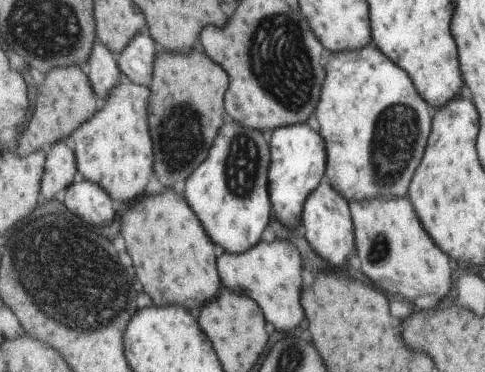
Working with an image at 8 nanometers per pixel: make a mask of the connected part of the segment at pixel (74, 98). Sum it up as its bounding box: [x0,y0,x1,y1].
[19,66,99,156]

